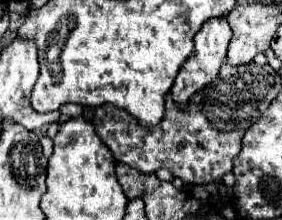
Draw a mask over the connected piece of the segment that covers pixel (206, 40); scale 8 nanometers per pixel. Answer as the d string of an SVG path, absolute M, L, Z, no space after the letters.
M213 18L213 20L209 20L209 22L195 34L195 56L189 58L189 60L183 64L183 68L181 68L181 72L179 72L179 76L177 76L177 80L175 80L175 84L173 84L173 88L171 88L173 102L177 102L177 106L181 106L181 110L185 110L185 106L189 104L191 96L193 96L197 90L201 90L203 86L211 84L211 82L217 78L219 68L221 68L221 64L225 62L229 42L231 42L231 28L229 28L229 24L227 24L225 18Z

